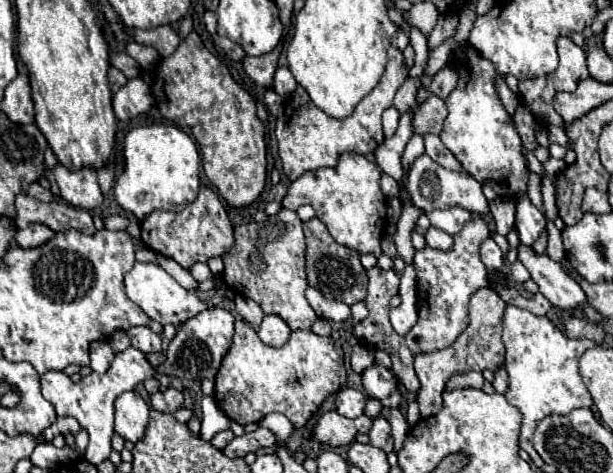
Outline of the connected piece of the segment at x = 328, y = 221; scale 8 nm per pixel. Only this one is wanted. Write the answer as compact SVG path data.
M343 154L335 168L319 168L315 172L305 172L301 178L291 182L287 196L283 198L283 208L295 210L303 204L311 204L317 210L317 218L327 226L329 234L343 246L355 248L365 254L371 252L381 256L381 236L385 228L385 210L387 200L379 188L381 168L361 156L361 154Z

